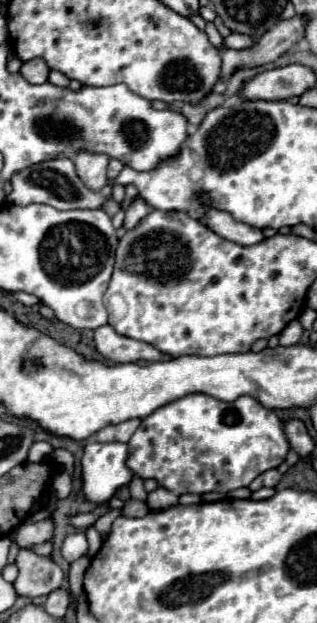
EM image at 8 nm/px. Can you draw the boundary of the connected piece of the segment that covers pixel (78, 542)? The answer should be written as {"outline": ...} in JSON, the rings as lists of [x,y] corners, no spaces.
{"outline":[[[69,534],[63,542],[63,558],[67,562],[75,562],[81,556],[87,556],[87,538],[85,534]]]}

